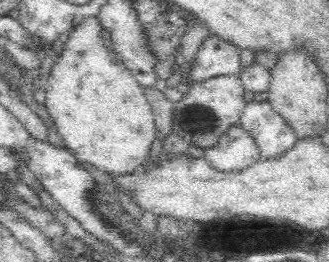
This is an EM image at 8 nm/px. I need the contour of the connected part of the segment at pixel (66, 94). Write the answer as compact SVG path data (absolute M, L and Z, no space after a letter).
M97 18L82 19L71 34L62 58L53 66L53 71L43 80L41 87L47 95L45 108L64 146L71 150L74 158L80 164L92 166L119 179L122 176L132 176L147 166L156 129L151 107L143 97L141 85L125 66L121 66L111 56L111 52L99 44L102 30L103 26Z

